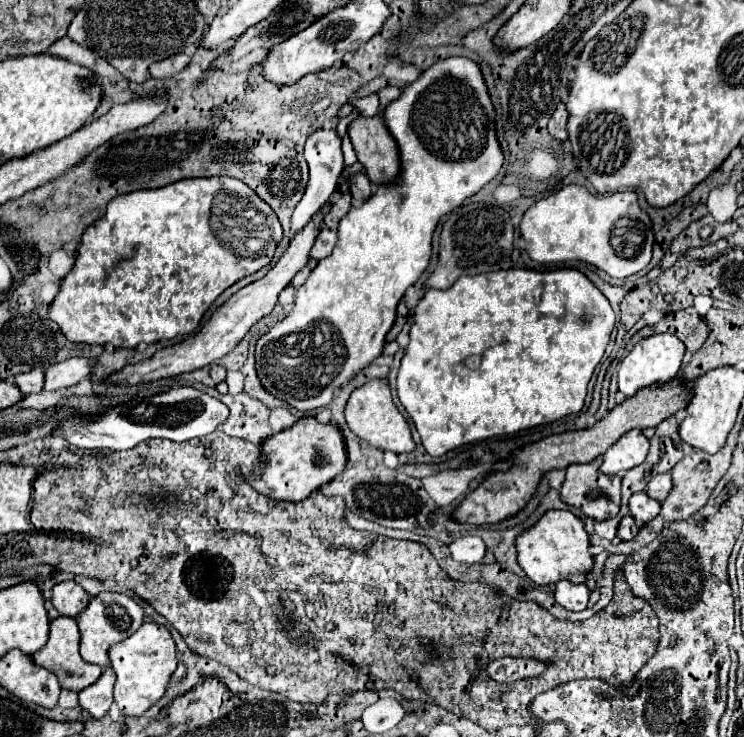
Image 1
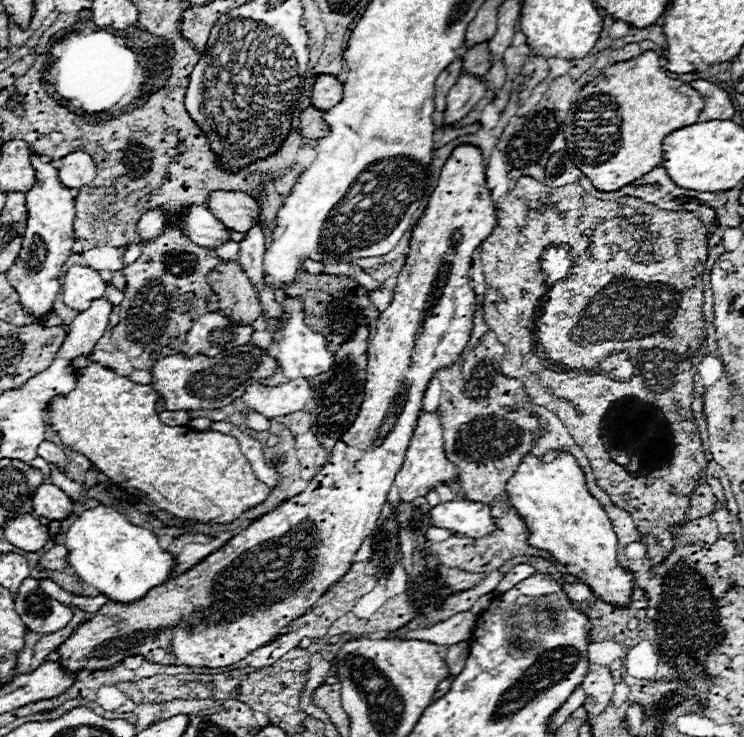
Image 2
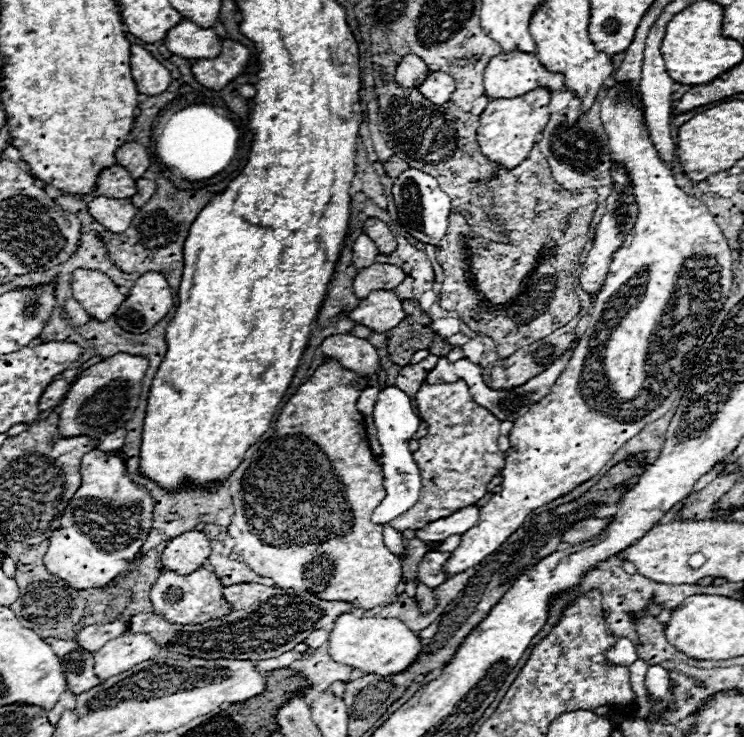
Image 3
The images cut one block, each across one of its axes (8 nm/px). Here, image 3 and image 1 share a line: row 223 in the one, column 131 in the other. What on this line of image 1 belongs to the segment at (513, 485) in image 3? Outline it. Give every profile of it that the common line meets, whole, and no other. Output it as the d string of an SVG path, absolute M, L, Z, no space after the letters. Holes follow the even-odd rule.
M144 622L130 638L122 640L118 646L114 644L114 648L110 648L110 666L118 676L114 686L114 700L120 710L128 716L140 716L150 706L154 706L164 696L176 664L178 658L172 634L166 630L166 626L156 622Z

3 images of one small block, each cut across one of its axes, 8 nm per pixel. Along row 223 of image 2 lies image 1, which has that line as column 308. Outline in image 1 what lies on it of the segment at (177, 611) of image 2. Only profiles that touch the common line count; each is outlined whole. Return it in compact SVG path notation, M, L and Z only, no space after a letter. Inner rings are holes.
M302 418L294 426L270 436L262 444L262 472L250 476L248 482L260 494L278 502L300 502L322 484L330 482L346 466L348 454L342 434L332 424L320 424L316 418Z

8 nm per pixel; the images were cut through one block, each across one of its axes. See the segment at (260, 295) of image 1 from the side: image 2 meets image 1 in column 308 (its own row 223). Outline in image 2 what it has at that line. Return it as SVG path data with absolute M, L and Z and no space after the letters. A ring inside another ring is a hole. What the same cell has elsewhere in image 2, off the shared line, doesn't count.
M210 192L206 206L224 226L234 228L236 232L244 232L252 224L258 224L260 208L256 206L256 200L244 192Z

